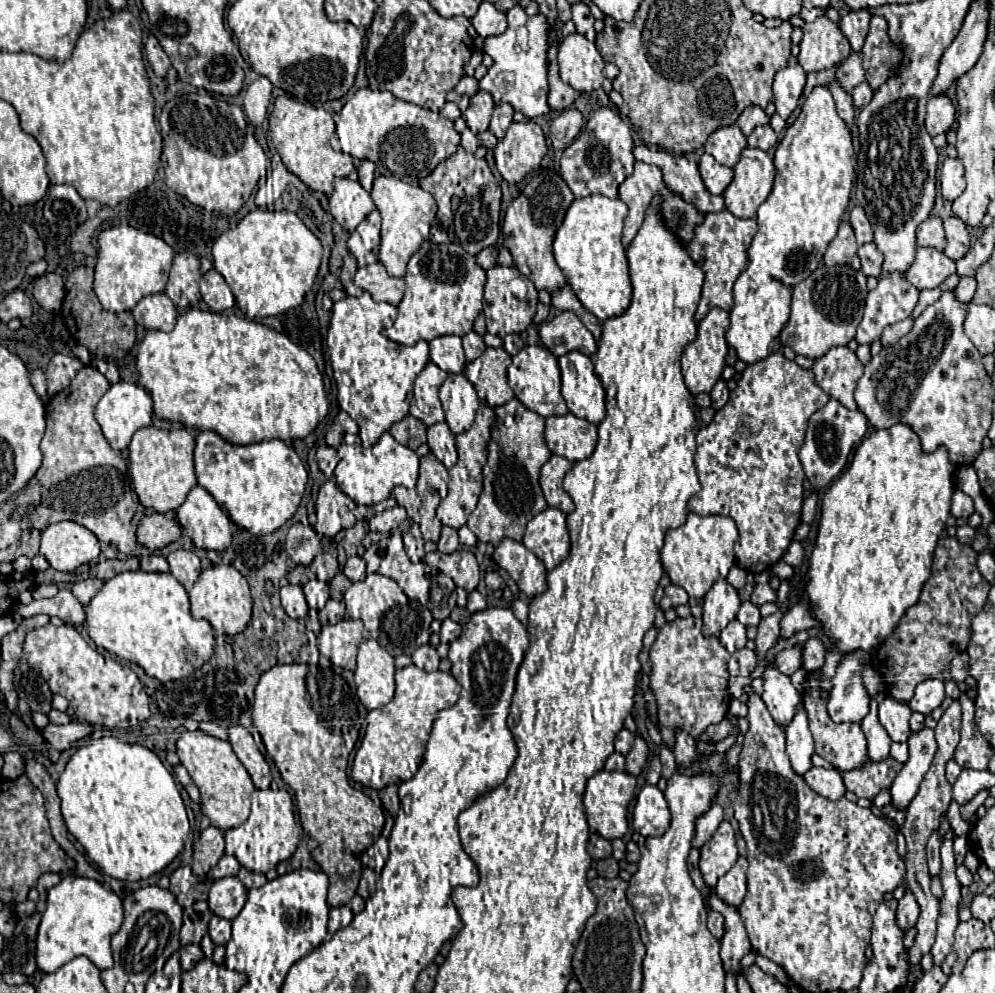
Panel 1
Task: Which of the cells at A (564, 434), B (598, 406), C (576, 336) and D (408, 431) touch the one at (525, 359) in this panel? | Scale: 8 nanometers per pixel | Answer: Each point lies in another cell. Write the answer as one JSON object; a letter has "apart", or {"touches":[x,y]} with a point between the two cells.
{"A":{"touches":[557,415]},"B":{"touches":[560,385]},"C":{"touches":[548,350]},"D":"apart"}

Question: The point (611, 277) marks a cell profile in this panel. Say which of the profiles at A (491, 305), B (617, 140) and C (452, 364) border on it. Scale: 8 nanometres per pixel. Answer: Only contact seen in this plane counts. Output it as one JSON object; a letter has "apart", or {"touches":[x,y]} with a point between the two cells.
{"A":"apart","B":{"touches":[598,194]},"C":"apart"}

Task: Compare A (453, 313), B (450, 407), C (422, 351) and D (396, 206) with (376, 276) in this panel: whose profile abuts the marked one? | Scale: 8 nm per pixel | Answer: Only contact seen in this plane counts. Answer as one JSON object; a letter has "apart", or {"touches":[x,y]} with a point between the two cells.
{"A":{"touches":[404,292]},"B":"apart","C":{"touches":[377,300]},"D":{"touches":[387,272]}}

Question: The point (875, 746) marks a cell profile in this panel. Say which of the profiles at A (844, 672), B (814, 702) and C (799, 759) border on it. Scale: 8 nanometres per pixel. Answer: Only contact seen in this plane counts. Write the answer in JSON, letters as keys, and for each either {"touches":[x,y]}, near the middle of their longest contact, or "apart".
{"A":{"touches":[868,710]},"B":{"touches":[865,739]},"C":"apart"}

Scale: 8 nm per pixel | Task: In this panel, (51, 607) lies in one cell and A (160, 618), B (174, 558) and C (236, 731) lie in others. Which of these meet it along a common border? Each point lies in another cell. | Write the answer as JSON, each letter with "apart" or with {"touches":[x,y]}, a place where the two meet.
{"A":{"touches":[85,614]},"B":"apart","C":"apart"}

